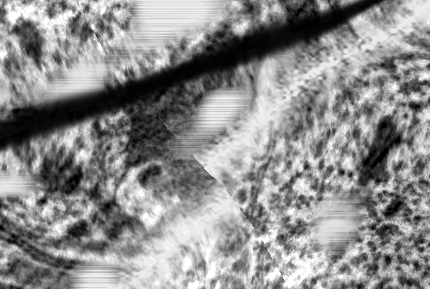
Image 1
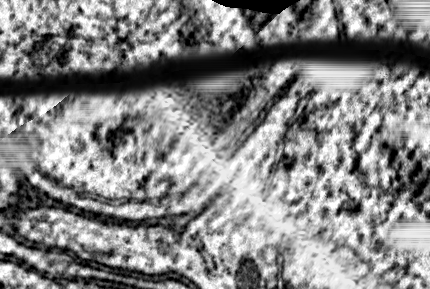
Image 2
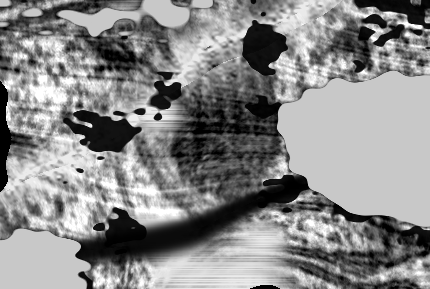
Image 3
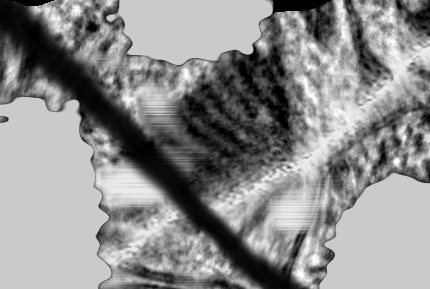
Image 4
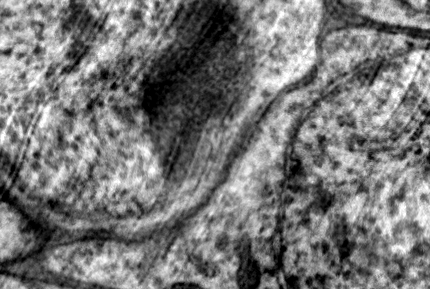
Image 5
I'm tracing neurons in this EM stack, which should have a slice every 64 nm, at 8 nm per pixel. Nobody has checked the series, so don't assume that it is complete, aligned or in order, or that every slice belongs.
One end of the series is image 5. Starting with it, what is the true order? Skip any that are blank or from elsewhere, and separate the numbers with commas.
5, 3, 2, 4, 1

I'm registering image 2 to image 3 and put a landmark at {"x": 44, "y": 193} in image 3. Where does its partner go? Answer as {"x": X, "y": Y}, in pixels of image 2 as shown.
{"x": 370, "y": 152}

